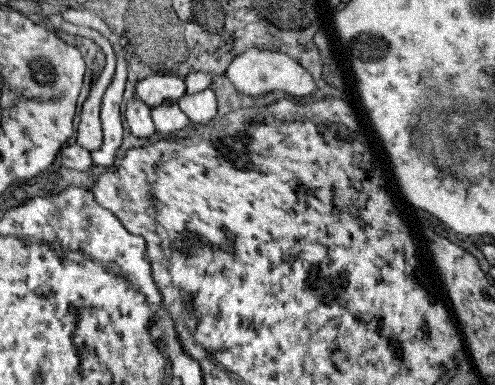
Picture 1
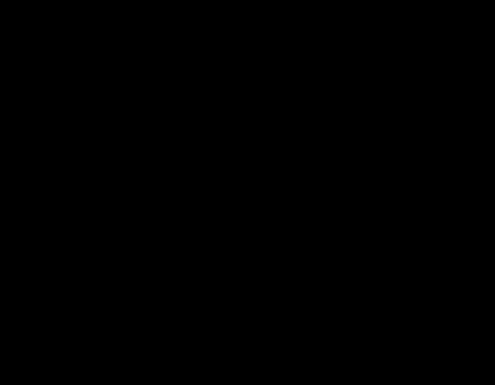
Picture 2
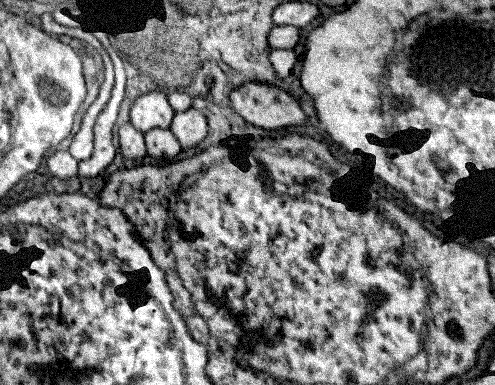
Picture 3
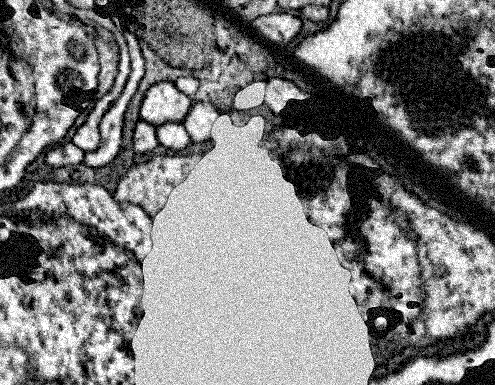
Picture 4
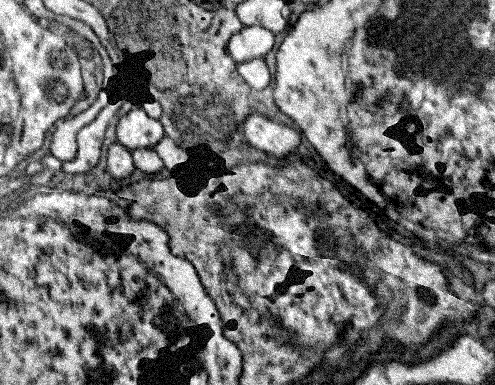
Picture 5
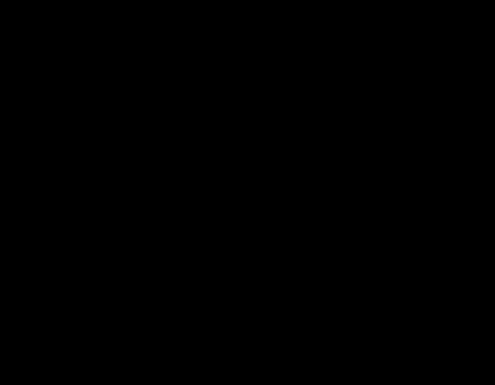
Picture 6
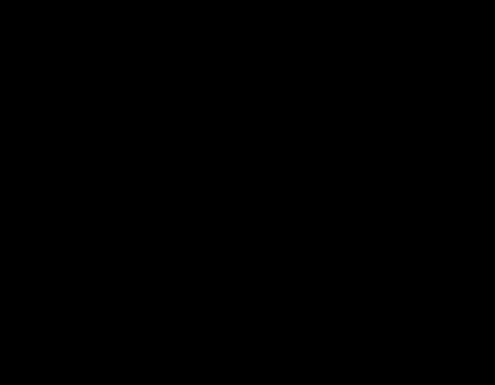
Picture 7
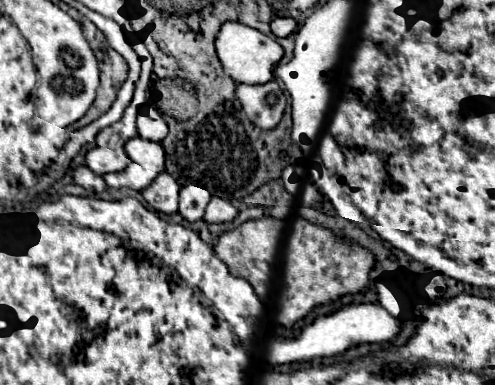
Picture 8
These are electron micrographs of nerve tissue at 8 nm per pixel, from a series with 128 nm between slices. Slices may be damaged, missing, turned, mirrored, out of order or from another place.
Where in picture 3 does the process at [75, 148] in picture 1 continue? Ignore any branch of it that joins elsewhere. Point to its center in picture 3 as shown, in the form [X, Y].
[62, 165]

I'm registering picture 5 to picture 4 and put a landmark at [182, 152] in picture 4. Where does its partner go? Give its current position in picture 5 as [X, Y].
[159, 167]

